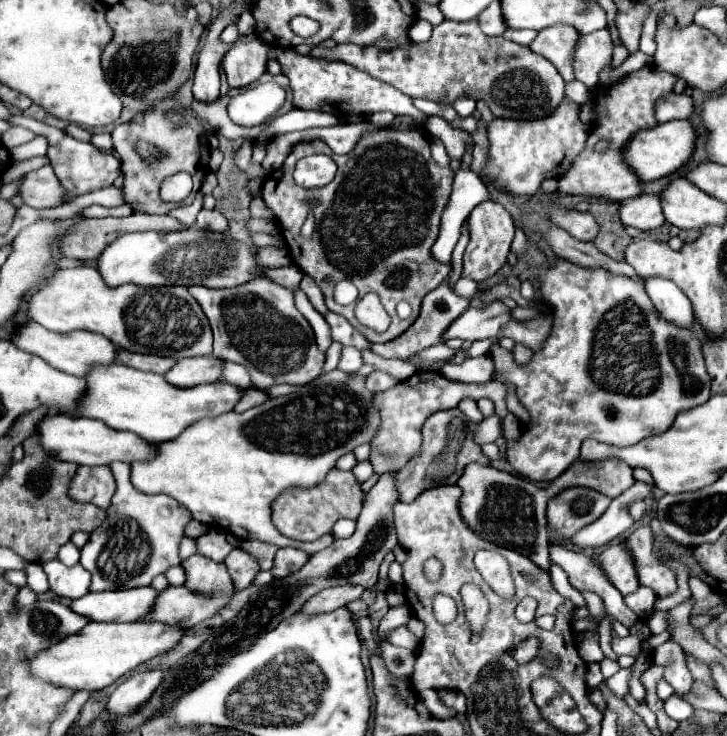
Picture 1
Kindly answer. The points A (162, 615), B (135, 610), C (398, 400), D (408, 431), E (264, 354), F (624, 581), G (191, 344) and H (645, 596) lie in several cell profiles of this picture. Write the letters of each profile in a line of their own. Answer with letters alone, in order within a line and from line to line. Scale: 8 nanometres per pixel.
A
B
C D
E
F
G
H

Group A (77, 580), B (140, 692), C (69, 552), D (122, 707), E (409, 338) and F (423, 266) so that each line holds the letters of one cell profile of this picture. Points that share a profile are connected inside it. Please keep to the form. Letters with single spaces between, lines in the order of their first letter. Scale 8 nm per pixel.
A
B D
C
E
F

